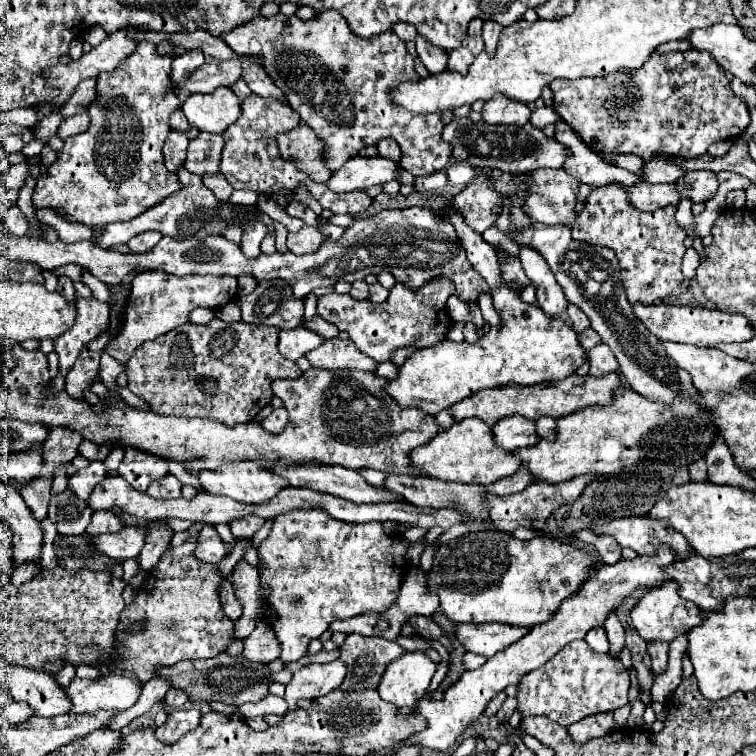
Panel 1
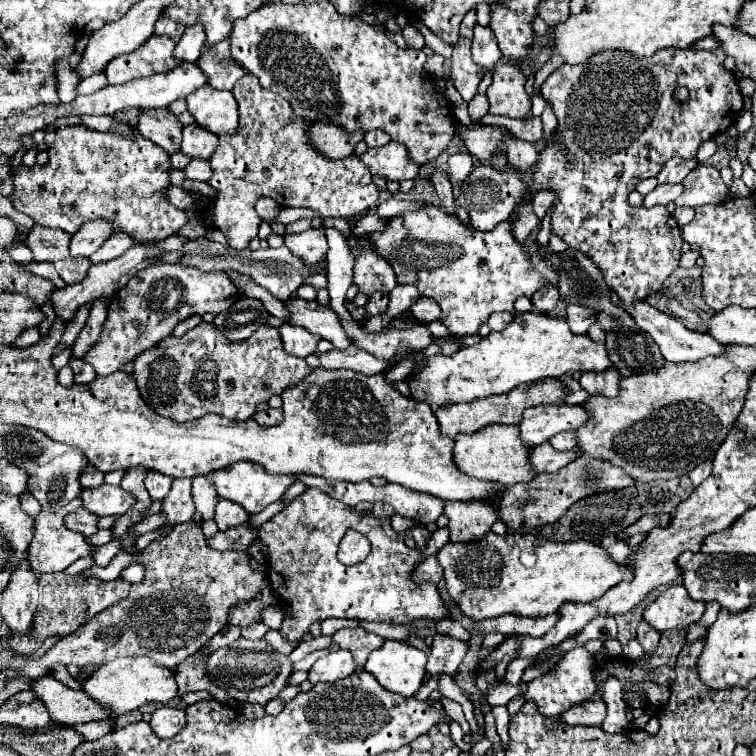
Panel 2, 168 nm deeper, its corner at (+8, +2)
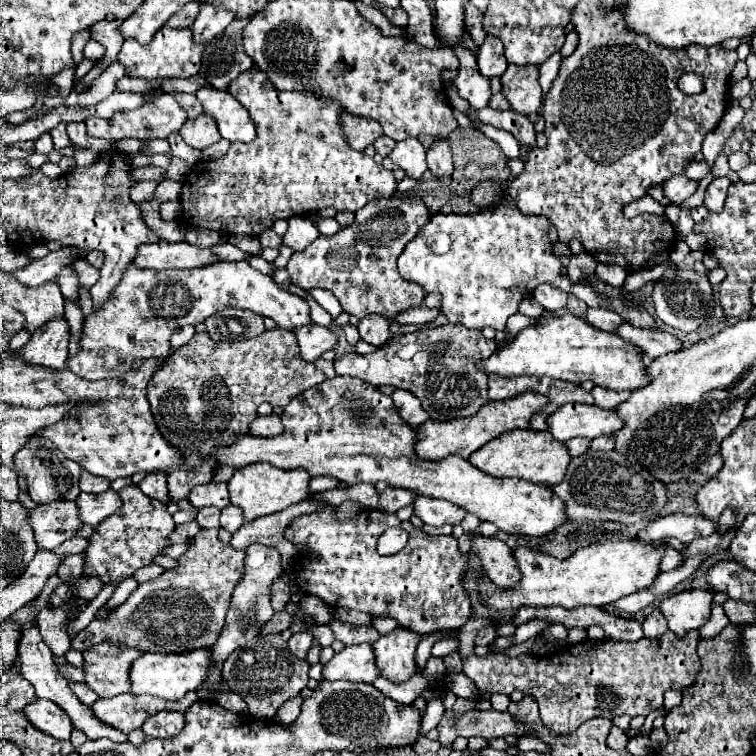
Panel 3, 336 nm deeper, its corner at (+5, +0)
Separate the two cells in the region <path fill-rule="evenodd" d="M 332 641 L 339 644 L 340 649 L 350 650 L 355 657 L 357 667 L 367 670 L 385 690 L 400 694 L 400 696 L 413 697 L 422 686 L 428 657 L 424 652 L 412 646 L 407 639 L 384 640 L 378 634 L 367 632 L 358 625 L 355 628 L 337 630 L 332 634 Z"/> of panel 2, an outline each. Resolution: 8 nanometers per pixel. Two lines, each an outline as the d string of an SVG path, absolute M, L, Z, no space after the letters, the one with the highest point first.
M359 625L355 628L344 628L332 634L332 641L339 644L340 649L348 649L355 657L359 669L363 669L365 661L373 650L380 648L384 638L378 634L367 632Z
M385 639L365 661L367 670L385 690L413 697L422 686L428 657L406 640Z

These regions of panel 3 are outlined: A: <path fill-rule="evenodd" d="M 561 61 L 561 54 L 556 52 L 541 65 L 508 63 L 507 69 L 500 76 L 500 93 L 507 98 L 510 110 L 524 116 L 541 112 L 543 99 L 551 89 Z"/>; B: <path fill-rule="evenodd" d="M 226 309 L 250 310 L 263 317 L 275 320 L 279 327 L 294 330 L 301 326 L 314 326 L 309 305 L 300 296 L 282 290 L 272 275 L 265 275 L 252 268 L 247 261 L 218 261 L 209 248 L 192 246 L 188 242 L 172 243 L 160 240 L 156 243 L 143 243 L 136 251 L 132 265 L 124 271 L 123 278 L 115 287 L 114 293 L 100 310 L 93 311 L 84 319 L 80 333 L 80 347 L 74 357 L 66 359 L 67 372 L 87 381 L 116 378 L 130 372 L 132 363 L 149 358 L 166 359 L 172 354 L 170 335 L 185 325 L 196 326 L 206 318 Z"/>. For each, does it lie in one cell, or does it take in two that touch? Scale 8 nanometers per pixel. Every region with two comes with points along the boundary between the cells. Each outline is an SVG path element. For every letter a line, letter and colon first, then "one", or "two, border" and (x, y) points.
A: two, border (538, 65), (537, 82), (543, 97)
B: two, border (218, 262), (203, 265), (199, 268), (140, 269), (132, 265)

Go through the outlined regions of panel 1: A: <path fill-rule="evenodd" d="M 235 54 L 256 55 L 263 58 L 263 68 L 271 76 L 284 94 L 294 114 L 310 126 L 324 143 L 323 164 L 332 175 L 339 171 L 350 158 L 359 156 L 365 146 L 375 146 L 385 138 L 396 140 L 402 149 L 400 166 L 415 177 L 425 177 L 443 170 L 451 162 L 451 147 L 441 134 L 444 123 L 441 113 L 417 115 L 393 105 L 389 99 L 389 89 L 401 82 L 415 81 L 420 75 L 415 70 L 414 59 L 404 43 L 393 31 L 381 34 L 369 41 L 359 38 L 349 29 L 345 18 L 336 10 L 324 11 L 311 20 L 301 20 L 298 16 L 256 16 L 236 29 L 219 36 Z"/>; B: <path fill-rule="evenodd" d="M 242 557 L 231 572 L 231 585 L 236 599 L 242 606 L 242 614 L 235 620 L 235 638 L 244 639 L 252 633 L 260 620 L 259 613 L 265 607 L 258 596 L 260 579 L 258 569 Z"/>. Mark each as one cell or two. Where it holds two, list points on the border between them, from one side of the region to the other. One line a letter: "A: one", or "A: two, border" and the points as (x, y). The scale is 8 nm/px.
A: one
B: one

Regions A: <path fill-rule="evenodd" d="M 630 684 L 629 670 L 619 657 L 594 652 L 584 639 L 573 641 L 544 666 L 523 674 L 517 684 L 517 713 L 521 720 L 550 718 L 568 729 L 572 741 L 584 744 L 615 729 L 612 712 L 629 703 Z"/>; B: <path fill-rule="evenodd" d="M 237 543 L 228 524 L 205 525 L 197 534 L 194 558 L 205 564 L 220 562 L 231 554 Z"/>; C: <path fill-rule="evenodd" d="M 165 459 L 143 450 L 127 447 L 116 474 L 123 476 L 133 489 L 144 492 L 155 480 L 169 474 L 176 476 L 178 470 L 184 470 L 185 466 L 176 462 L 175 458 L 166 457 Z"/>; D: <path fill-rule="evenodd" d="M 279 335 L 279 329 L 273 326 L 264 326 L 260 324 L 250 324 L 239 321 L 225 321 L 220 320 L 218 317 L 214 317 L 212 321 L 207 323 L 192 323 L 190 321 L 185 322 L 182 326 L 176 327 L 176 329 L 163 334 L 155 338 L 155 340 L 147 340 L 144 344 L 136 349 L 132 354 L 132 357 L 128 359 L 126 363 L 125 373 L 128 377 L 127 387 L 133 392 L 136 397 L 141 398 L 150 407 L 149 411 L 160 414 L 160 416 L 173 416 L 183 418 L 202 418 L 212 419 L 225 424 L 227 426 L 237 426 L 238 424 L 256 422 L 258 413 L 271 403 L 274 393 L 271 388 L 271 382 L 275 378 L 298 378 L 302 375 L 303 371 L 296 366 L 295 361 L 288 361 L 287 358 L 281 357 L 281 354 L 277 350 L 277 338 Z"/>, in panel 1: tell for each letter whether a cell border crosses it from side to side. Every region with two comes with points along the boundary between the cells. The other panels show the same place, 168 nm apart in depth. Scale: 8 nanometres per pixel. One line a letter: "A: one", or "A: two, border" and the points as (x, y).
A: two, border (611, 713), (594, 713), (572, 723), (566, 728)
B: two, border (213, 525), (226, 547), (227, 554)
C: one
D: one

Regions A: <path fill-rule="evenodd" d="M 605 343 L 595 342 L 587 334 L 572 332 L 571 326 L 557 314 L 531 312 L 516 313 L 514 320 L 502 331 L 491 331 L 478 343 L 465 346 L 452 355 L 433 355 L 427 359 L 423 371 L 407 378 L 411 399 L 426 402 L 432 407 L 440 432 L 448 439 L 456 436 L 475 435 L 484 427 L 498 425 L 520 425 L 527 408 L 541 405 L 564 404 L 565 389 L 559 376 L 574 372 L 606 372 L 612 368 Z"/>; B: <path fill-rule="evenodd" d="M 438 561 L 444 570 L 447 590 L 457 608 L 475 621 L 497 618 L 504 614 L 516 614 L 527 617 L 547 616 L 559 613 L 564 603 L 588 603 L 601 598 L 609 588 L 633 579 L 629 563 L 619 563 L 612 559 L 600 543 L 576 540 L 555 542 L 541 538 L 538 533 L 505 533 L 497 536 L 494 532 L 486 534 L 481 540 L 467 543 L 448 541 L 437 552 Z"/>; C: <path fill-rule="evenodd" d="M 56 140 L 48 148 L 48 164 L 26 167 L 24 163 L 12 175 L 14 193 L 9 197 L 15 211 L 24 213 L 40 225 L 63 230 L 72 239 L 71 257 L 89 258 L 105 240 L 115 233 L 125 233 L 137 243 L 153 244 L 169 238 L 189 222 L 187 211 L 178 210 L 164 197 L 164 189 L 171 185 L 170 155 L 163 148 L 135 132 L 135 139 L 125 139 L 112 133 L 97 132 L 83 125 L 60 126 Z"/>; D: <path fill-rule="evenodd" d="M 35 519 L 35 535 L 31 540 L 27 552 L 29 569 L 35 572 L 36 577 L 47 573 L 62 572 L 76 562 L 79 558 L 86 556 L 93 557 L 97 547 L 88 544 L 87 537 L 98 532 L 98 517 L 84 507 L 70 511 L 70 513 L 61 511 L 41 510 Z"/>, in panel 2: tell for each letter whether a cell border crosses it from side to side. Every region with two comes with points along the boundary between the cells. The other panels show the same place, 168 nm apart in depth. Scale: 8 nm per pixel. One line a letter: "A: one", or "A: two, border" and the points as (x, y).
A: two, border (558, 379), (544, 378), (485, 398), (448, 403), (433, 409)
B: one
C: two, border (114, 233), (110, 222), (98, 218), (87, 221), (72, 235)
D: two, border (66, 512), (62, 516), (62, 523), (69, 530), (76, 531), (86, 537)

